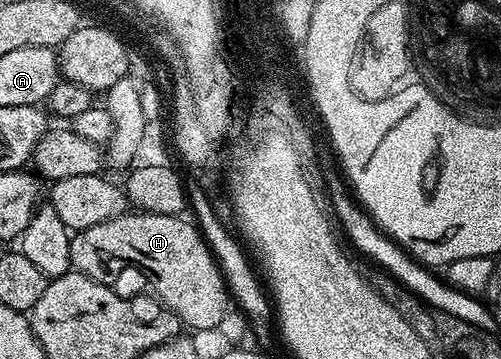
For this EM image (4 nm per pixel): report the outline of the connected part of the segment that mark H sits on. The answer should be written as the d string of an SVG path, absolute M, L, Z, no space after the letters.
M125 212L119 214L117 218L106 220L102 224L94 224L94 228L86 228L85 230L77 230L72 234L72 243L70 244L70 260L72 261L72 270L78 274L85 274L95 280L95 282L111 283L111 278L116 278L123 272L127 266L133 266L136 270L141 270L148 277L148 282L152 285L152 290L161 298L163 309L168 310L172 314L180 317L181 323L185 327L188 326L192 330L216 330L224 315L230 310L230 295L228 287L224 284L224 275L220 272L220 267L216 264L216 259L212 256L212 251L208 249L207 242L204 241L204 235L191 221L187 222L187 217L177 216L175 214L146 214L143 212Z

